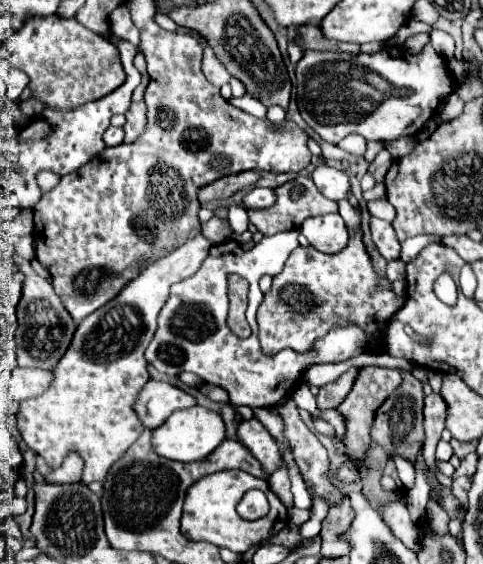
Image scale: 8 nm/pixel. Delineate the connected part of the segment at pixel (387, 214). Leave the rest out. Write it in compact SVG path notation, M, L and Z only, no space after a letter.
M386 197L368 201L368 211L370 211L370 215L380 217L380 219L384 219L384 221L392 221L394 215L396 215L394 209L392 209L392 205L386 201Z

